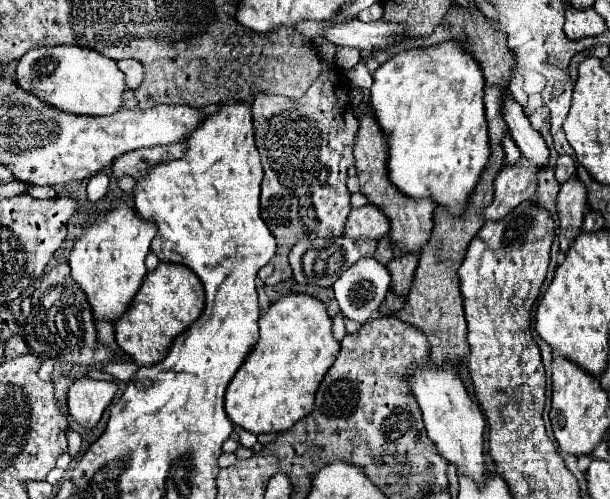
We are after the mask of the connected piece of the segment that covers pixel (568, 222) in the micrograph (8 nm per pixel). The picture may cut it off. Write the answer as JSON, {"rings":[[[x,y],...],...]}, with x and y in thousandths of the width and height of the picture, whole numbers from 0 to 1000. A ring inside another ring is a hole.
{"rings":[[[948,357],[921,369],[915,389],[915,437],[918,437],[918,501],[928,509],[954,465],[954,441],[961,421],[961,377]]]}

